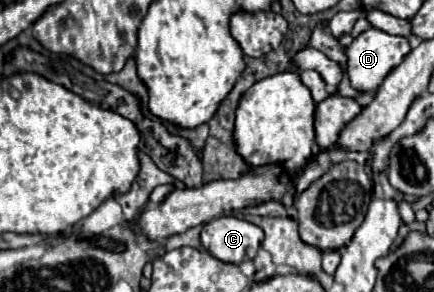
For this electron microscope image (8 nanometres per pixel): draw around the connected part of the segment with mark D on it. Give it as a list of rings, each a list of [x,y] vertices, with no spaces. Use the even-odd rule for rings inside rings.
[[[369,27],[359,37],[355,37],[353,43],[345,49],[347,75],[351,81],[351,87],[359,93],[375,93],[379,89],[379,85],[383,83],[383,79],[389,75],[389,71],[393,67],[397,67],[409,51],[411,51],[411,47],[409,47],[409,41],[405,37],[395,37],[395,35],[389,35],[381,29]]]

